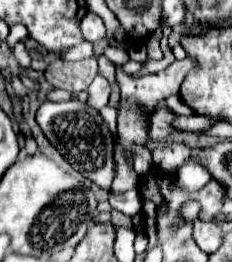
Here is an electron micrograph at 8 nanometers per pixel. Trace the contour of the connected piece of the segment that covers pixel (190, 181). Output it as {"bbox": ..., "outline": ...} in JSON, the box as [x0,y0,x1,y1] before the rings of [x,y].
{"bbox":[178,161,212,191],"outline":[[[192,161],[192,163],[184,163],[182,167],[180,167],[180,171],[178,171],[178,183],[180,183],[180,187],[186,187],[188,191],[194,191],[194,189],[202,189],[204,187],[204,183],[210,179],[212,175],[210,175],[210,171],[198,161]]]}

